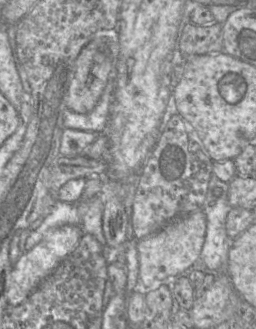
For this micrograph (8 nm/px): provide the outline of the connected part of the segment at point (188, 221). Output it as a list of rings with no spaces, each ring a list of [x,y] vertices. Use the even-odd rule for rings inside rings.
[[[202,210],[178,219],[157,233],[137,240],[136,248],[139,258],[139,281],[145,288],[154,282],[171,280],[184,276],[183,274],[200,261],[201,250],[205,241],[206,217]]]

